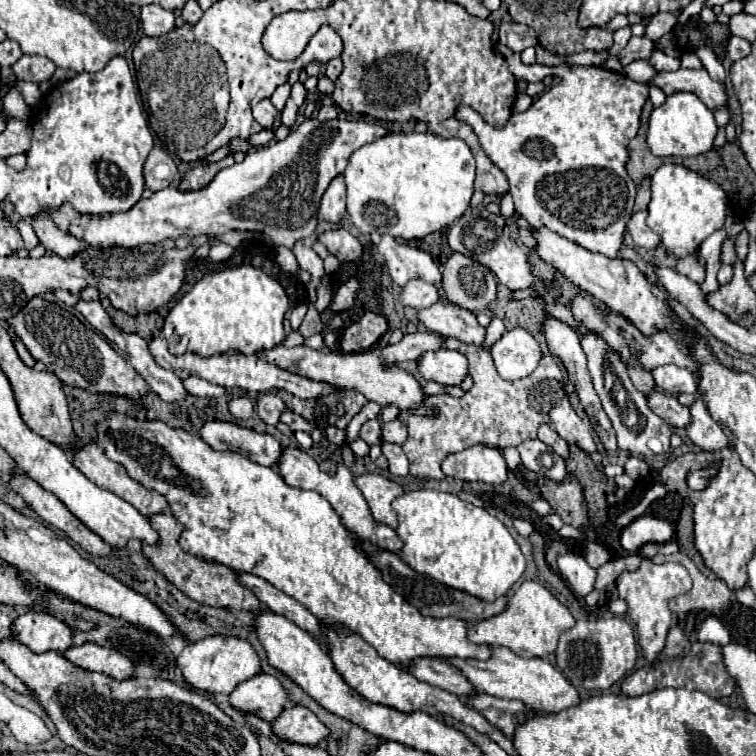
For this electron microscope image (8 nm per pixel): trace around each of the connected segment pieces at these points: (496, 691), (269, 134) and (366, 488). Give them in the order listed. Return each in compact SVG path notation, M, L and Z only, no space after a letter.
M492 648L492 660L480 662L480 660L448 660L456 668L472 680L474 688L478 692L506 698L506 700L522 700L528 708L544 714L558 714L570 706L580 704L580 692L574 688L574 684L550 662L542 658L520 658L508 648Z
M262 130L262 132L254 134L252 138L248 138L248 144L250 144L252 148L260 148L260 146L268 144L272 138L274 138L274 132L272 132L272 130Z
M380 474L358 476L358 478L354 478L354 484L362 490L362 494L364 494L366 502L372 510L374 520L378 520L378 522L382 522L390 528L396 528L398 526L398 516L392 508L392 500L404 494L402 486L396 484L390 478L380 476Z

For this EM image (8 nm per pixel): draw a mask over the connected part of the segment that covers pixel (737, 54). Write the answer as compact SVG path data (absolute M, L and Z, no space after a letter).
M730 36L730 40L728 40L728 56L730 56L730 60L732 62L742 60L748 54L750 54L750 42L744 40L744 38L738 38L738 36Z

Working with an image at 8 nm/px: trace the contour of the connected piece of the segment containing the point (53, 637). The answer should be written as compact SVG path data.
M26 612L12 626L14 638L32 652L66 652L74 646L72 628L48 612Z

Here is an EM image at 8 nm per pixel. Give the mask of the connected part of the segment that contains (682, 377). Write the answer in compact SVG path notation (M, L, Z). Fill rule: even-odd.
M666 364L666 366L658 366L652 370L654 382L658 388L662 388L664 392L670 392L674 396L678 394L696 394L698 392L698 380L692 372L688 372L686 368L680 368L676 364Z

